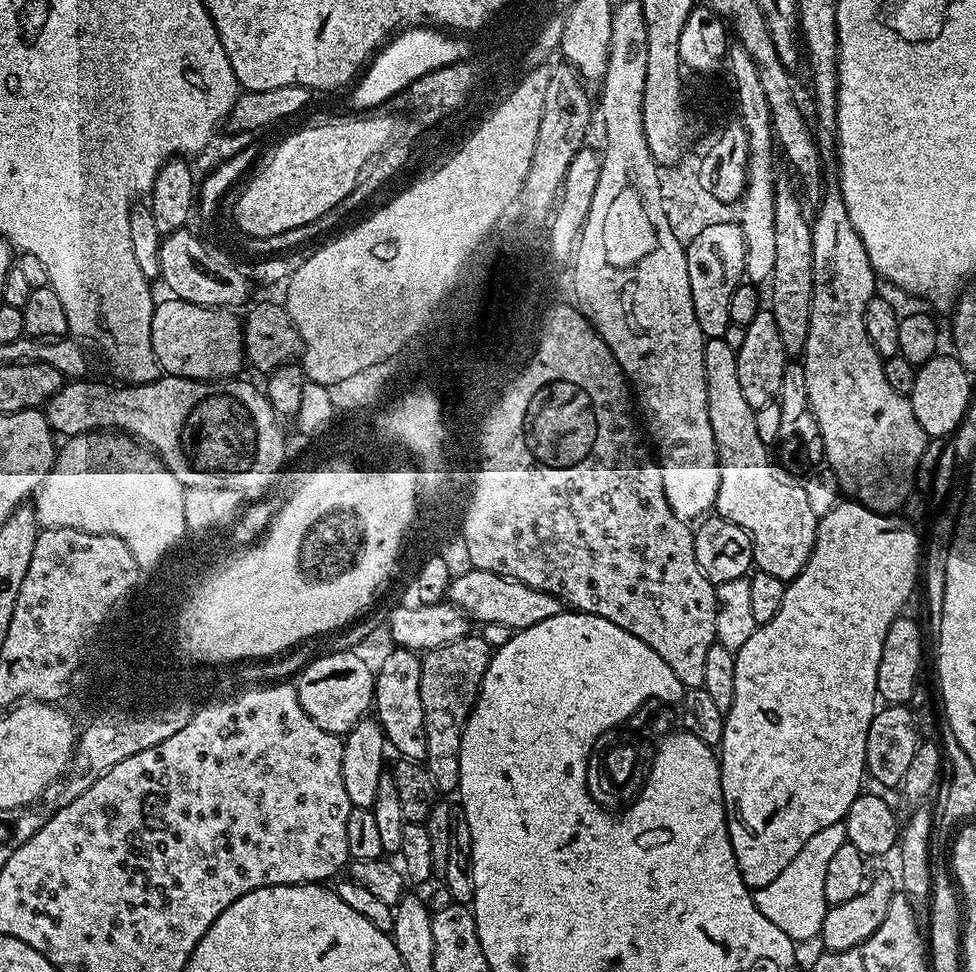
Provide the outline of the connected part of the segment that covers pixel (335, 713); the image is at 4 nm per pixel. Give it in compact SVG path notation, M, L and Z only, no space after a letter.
M356 650L328 652L308 665L301 667L294 676L298 702L322 730L347 734L358 721L369 715L376 695L376 677L373 665L368 665Z

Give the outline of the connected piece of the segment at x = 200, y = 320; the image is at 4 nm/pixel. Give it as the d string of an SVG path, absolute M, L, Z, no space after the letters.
M167 298L152 310L152 345L156 362L169 376L185 376L191 380L222 380L237 375L240 367L245 367L244 334L241 321L235 320L233 313L219 308L198 306L175 298Z

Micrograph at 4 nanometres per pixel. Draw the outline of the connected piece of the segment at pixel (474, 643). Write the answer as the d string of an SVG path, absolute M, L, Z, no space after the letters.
M469 634L454 642L446 642L446 646L431 648L420 656L422 718L426 726L426 758L422 763L437 793L455 793L459 789L462 734L476 704L492 653L493 649L480 634Z

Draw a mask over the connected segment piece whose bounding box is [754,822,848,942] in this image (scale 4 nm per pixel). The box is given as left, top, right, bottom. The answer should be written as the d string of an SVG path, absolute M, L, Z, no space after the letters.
M843 822L834 826L826 826L794 854L790 866L770 882L770 886L755 889L756 905L782 934L786 934L792 941L813 940L819 937L822 930L822 918L826 918L830 905L826 902L826 869L830 858L835 852L848 843L846 826Z

